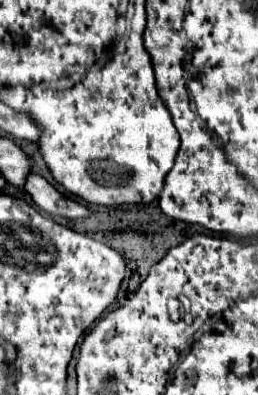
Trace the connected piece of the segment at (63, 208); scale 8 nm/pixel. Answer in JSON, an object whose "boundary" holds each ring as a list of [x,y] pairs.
{"boundary":[[[29,174],[27,176],[27,184],[25,184],[25,192],[33,198],[33,202],[53,214],[53,216],[65,216],[65,218],[83,218],[89,216],[91,210],[83,204],[79,204],[77,200],[69,198],[67,194],[59,192],[53,184],[49,184],[43,176],[39,174]]]}

